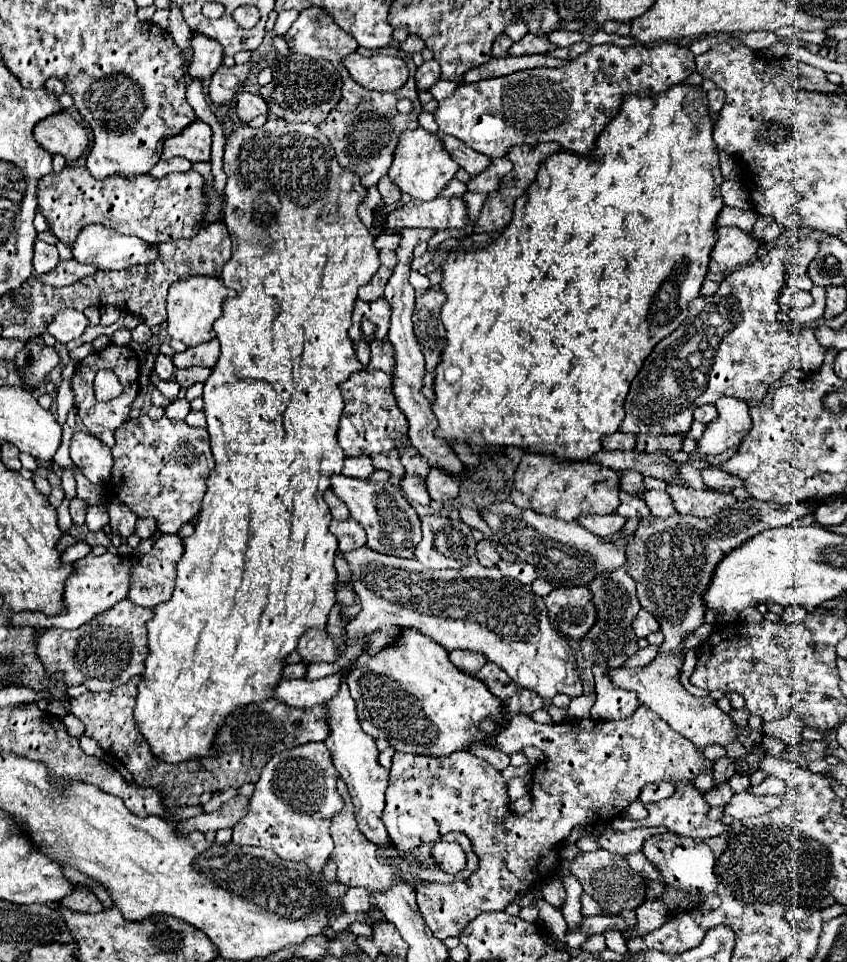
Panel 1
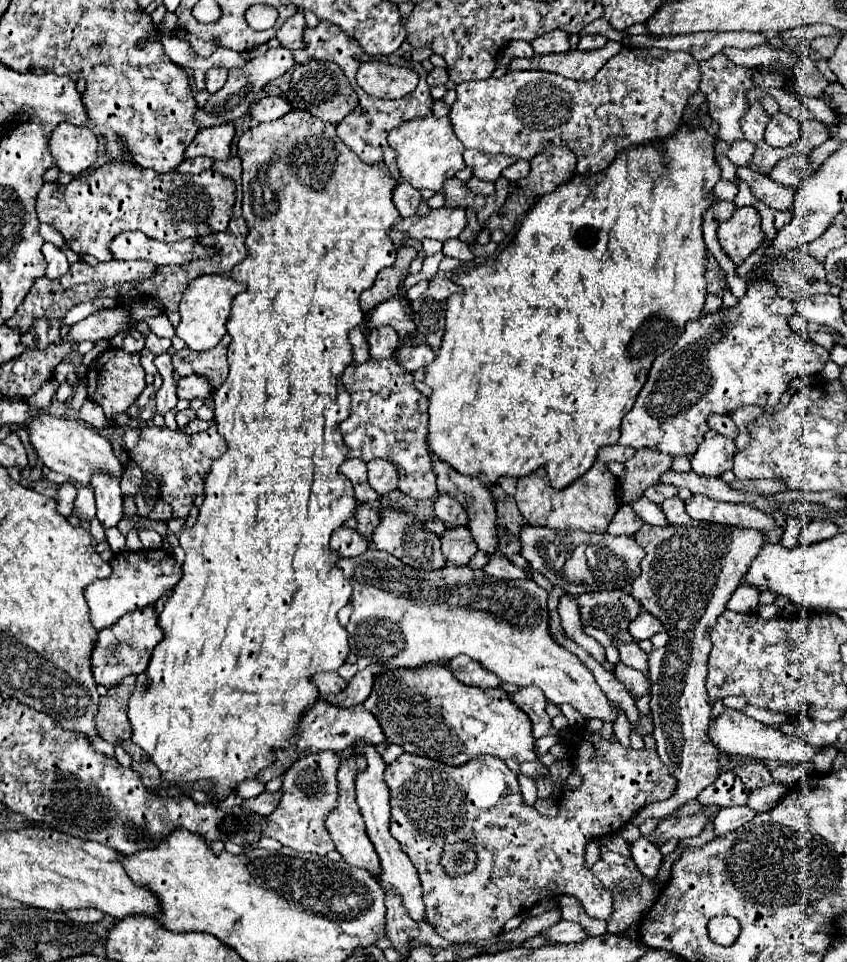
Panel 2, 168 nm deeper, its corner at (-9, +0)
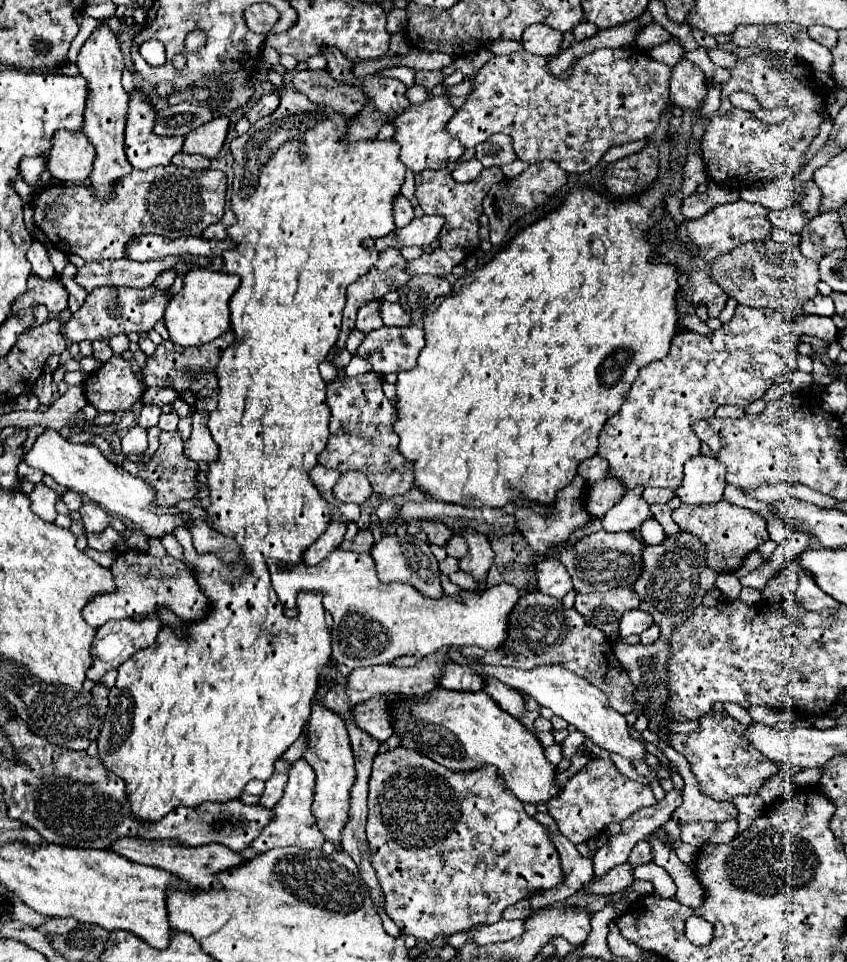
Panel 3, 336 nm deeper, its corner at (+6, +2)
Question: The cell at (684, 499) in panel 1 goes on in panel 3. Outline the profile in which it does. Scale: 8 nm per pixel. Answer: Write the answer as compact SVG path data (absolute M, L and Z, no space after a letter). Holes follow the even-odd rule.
M726 500L716 502L714 506L680 506L672 512L674 522L680 526L682 532L698 536L704 544L704 558L706 566L716 572L736 572L742 566L748 552L756 550L758 544L768 540L766 520L746 508L738 508Z

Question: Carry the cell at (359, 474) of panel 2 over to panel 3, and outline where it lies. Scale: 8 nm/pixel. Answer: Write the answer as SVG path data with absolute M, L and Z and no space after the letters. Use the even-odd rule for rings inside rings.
M316 464L312 470L310 470L310 480L312 484L320 490L320 492L326 492L326 490L332 490L334 484L338 482L340 474L336 474L336 470L328 470L320 464Z

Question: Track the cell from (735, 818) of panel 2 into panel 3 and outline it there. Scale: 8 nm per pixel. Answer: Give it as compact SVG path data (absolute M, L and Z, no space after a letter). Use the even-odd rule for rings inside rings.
M686 822L686 824L680 824L680 830L682 830L680 838L682 838L682 842L700 848L714 834L716 826L718 824L714 824L714 822Z

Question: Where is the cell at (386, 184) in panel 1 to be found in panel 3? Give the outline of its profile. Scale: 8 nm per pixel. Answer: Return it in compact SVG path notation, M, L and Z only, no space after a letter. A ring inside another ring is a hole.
M398 196L398 200L396 200L396 206L394 206L394 218L396 218L396 226L398 226L398 228L410 224L412 218L414 218L412 206L410 206L410 202L408 202L404 196Z

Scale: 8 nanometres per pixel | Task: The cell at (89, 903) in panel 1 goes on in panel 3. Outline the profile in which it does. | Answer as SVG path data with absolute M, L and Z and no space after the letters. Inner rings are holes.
M48 918L44 924L44 932L52 934L52 936L60 936L60 934L74 930L76 924L78 922L74 918Z

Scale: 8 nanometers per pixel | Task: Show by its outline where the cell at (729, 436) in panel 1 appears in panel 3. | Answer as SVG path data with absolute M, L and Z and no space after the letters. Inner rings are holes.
M696 456L684 464L684 480L676 496L684 504L704 506L722 500L726 488L726 470L716 458Z

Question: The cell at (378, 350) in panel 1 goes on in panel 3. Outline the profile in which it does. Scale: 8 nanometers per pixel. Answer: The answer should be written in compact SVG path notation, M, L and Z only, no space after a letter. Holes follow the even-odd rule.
M374 300L374 302L364 304L364 306L358 310L356 328L366 334L366 332L370 332L370 330L376 330L376 328L384 326L384 322L382 322L382 318L380 318L380 306L382 306L380 300Z

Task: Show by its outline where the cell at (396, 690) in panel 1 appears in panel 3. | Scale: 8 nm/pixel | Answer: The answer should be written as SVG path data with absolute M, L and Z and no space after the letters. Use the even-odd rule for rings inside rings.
M438 686L426 696L396 694L394 698L390 714L396 736L404 740L404 748L422 752L454 772L494 766L496 774L506 782L506 788L524 804L546 804L560 794L556 786L556 766L546 760L538 736L504 712L486 692L460 694Z

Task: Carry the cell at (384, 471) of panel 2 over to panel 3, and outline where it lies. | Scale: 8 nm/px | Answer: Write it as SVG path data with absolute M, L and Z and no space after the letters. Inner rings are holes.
M350 470L348 474L340 476L332 492L340 502L364 504L372 494L372 486L368 486L368 478L364 478L364 474L356 474L354 470Z

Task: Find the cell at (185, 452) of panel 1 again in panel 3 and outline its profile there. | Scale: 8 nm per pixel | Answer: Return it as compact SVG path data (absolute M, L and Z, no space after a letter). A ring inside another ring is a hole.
M194 412L192 416L192 436L184 444L184 454L194 462L214 462L218 458L218 446L206 426L208 416L204 412Z

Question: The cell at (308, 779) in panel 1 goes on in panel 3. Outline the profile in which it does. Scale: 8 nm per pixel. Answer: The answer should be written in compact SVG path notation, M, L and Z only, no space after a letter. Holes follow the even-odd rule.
M296 760L290 768L290 778L284 790L282 800L274 806L276 818L262 830L262 834L252 844L254 850L263 853L280 846L300 846L300 848L322 848L324 834L316 826L316 818L312 814L312 800L314 800L314 770L310 770L308 762Z

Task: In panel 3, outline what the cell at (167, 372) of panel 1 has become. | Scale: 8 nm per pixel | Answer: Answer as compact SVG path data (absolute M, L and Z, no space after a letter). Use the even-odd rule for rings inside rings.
M144 406L142 412L140 412L140 420L138 420L138 426L142 428L152 428L158 424L158 418L160 418L160 408L158 406Z

